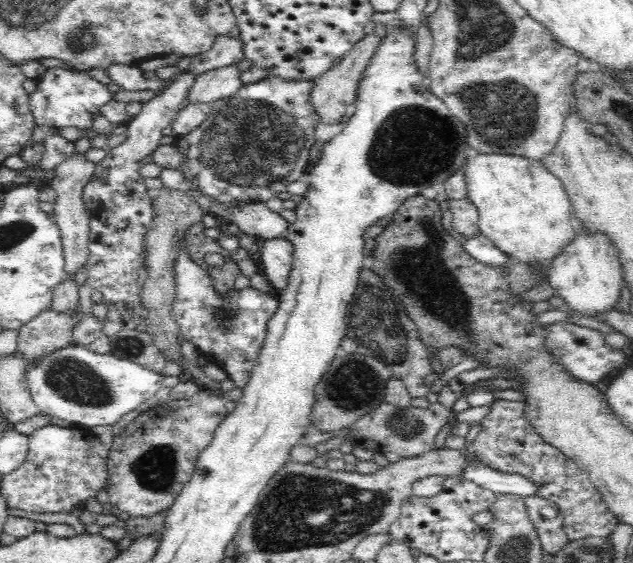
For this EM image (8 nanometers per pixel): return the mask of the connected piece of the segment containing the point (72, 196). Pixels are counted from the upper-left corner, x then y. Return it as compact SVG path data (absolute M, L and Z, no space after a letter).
M74 150L71 158L67 158L65 162L61 162L61 164L55 168L54 178L48 182L48 185L58 196L54 204L51 219L57 223L60 230L62 255L64 256L64 271L67 272L67 274L74 274L74 276L79 271L79 268L85 265L88 257L87 241L90 222L82 201L82 190L91 180L95 168L95 164L91 164L91 162L85 160L85 154Z

